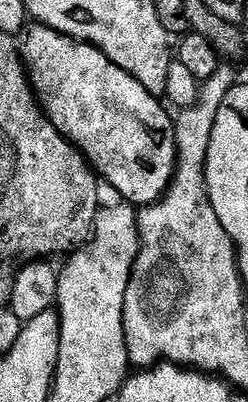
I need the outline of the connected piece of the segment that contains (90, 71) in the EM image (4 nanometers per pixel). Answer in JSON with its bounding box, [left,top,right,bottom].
[24,24,158,204]

